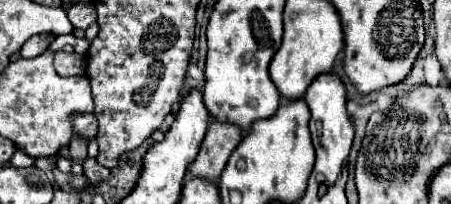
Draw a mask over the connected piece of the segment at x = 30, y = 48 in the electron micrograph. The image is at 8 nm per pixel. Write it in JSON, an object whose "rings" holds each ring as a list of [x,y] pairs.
{"rings":[[[45,33],[39,34],[39,36],[33,36],[23,48],[21,48],[21,56],[23,58],[33,58],[33,56],[39,56],[43,54],[48,48],[47,46],[54,40],[54,34]]]}

